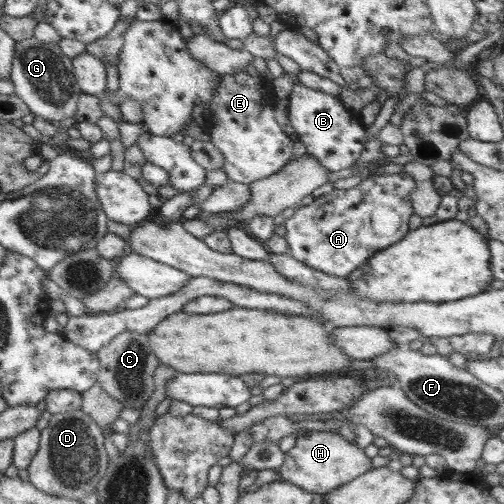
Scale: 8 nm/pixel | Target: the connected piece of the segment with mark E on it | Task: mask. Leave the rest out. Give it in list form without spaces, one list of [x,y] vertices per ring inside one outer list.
[[[242,71],[220,75],[220,86],[214,98],[206,104],[212,116],[205,127],[210,142],[224,155],[222,170],[234,182],[250,184],[280,172],[292,158],[294,137],[288,137],[274,118],[278,98],[273,82],[263,76],[253,77]]]

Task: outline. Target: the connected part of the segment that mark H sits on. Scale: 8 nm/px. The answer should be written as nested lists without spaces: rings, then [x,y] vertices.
[[[318,430],[299,431],[296,443],[286,453],[282,470],[282,480],[302,488],[310,494],[326,495],[328,492],[351,482],[373,469],[371,459],[353,441],[345,440],[338,432]]]

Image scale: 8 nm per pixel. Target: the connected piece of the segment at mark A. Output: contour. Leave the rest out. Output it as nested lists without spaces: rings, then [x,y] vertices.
[[[402,171],[373,175],[350,189],[332,191],[307,200],[292,217],[286,219],[285,239],[290,255],[313,270],[336,278],[347,278],[376,252],[402,240],[410,230],[412,191],[416,180]]]

